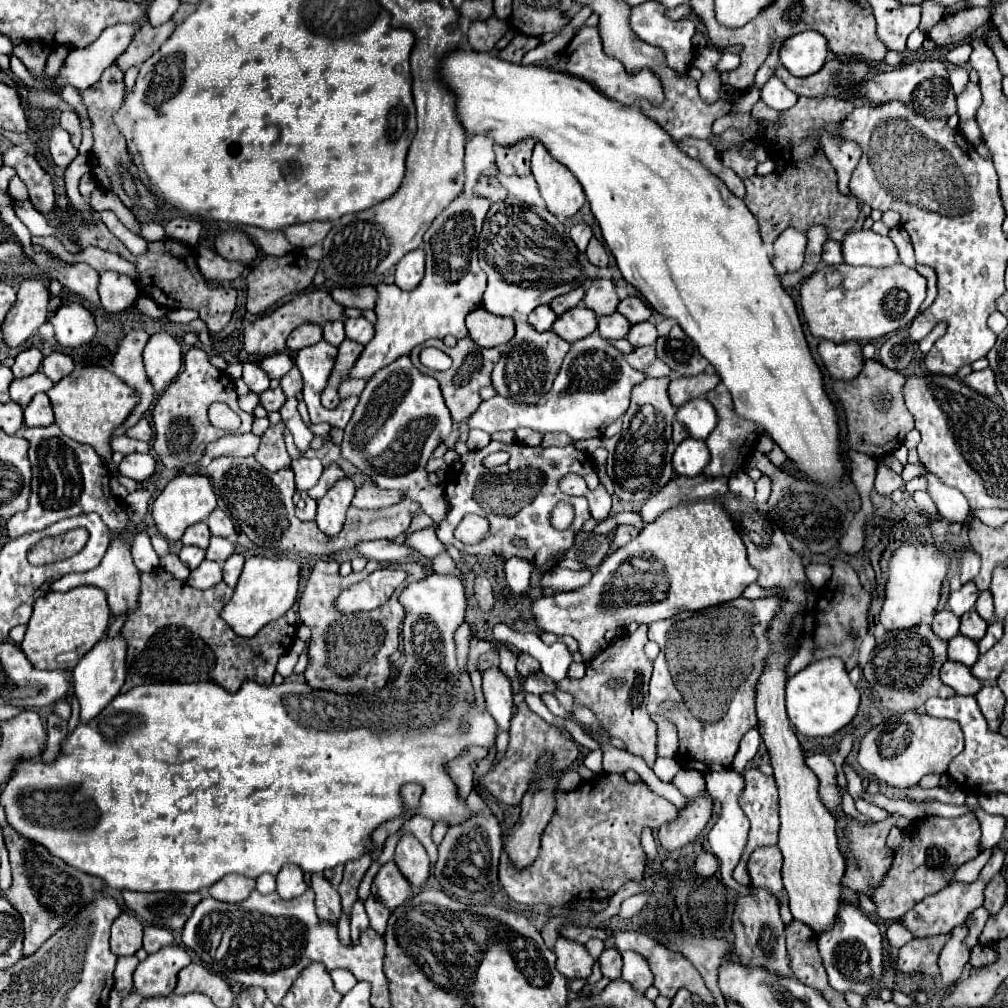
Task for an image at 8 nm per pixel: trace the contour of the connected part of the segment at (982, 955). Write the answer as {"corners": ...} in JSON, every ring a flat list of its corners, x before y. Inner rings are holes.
{"corners":[[975,945,971,949,969,963,973,967,983,967,983,959,997,959,997,951,993,947,987,947,987,945]]}

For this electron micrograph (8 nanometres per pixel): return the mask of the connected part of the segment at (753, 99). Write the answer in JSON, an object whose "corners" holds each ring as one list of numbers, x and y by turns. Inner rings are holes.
{"corners":[[751,87,749,89,749,93,745,93,735,105,733,105,733,109,739,109,739,113,751,113,751,109,753,109,753,105,759,101,759,91,755,89,755,87]]}

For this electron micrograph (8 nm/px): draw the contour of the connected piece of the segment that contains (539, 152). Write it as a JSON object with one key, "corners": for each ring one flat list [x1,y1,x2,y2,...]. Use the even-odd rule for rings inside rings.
{"corners":[[535,143,531,167,541,197,553,215,571,217,581,209,585,203,585,193,579,181,573,177,573,173,569,173,569,169,565,169,565,165,547,153,543,143]]}

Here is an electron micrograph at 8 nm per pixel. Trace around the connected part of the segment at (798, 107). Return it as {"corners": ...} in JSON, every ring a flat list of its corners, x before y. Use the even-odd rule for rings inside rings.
{"corners":[[799,97,799,101,781,115,777,143,767,149,769,157,777,161,779,167,775,167,771,175,745,179,747,191,743,201,759,221,761,239,765,243,773,243,787,227,805,233,811,225,825,225,829,229,829,239,843,239,843,235,853,229,859,215,859,203,855,197,845,197,837,191,835,169,819,147,819,131,825,129,839,135,835,125,853,111,853,107,851,101,837,97],[809,129,817,135,815,141,805,141]]}

